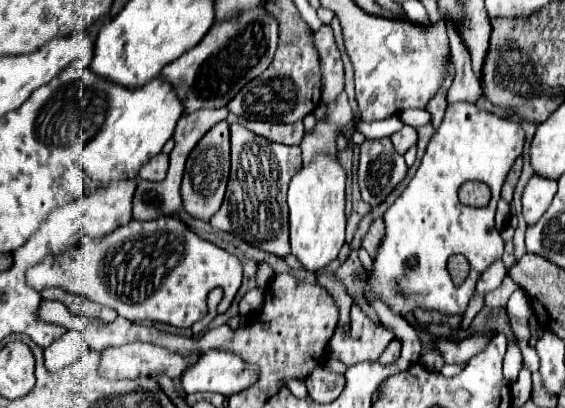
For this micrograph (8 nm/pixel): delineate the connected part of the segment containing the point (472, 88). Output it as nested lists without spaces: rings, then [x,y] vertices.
[[[448,25],[448,37],[450,37],[452,63],[454,63],[456,73],[454,73],[454,81],[448,89],[446,99],[448,99],[448,103],[460,103],[460,101],[476,103],[476,99],[482,95],[482,89],[472,73],[468,51],[464,49],[464,43],[460,41],[460,37],[456,37],[456,33],[452,33],[452,25]]]

